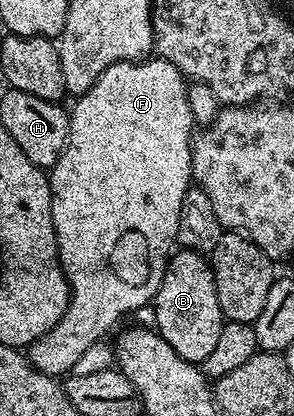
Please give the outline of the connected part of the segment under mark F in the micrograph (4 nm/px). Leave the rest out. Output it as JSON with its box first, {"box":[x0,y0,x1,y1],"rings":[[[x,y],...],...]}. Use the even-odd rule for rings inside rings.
{"box":[25,57,193,377],"rings":[[[148,57],[142,61],[134,63],[118,63],[90,87],[84,95],[78,96],[74,100],[75,108],[70,108],[71,128],[67,134],[67,144],[61,153],[61,157],[55,162],[54,167],[50,168],[49,178],[51,180],[51,212],[53,213],[53,229],[57,237],[57,249],[59,250],[59,263],[63,267],[63,276],[67,279],[67,285],[71,289],[71,304],[67,307],[65,317],[49,329],[37,341],[33,341],[30,347],[26,348],[25,354],[31,363],[46,375],[56,377],[66,376],[74,372],[81,357],[88,352],[89,347],[94,343],[102,343],[108,338],[106,336],[111,329],[118,323],[119,319],[126,317],[130,311],[135,311],[138,307],[143,307],[154,300],[157,289],[163,280],[163,274],[167,268],[167,260],[173,254],[176,246],[177,221],[181,217],[181,205],[187,192],[187,188],[192,186],[191,178],[191,141],[193,138],[193,120],[189,101],[187,100],[188,84],[185,82],[184,75],[169,61],[158,57]]]}

